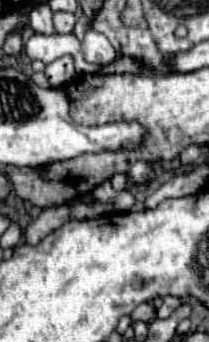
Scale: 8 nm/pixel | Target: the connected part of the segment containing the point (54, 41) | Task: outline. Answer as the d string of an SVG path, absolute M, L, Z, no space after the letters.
M73 33L67 35L33 35L27 43L25 43L25 53L31 59L39 59L45 65L53 63L59 57L71 55L73 63L75 63L75 71L77 73L95 73L99 67L89 65L83 55L81 55L81 43L77 45L77 37Z

